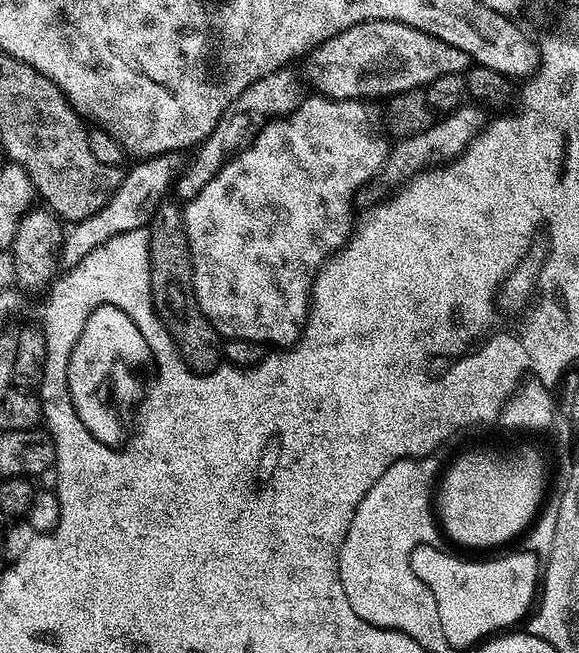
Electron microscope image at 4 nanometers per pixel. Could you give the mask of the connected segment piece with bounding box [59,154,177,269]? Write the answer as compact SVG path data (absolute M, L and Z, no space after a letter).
M168 154L150 156L136 162L132 169L127 169L124 172L124 180L118 186L118 190L114 190L114 194L108 199L106 206L102 206L102 210L90 214L90 218L75 221L67 229L64 243L60 248L59 263L65 269L73 268L78 266L78 262L82 262L82 258L86 258L86 254L90 254L94 250L98 250L98 246L110 242L110 238L114 238L118 234L126 234L130 230L147 228L148 219L167 197L164 195L173 187L174 173L177 168L172 160L175 159Z

